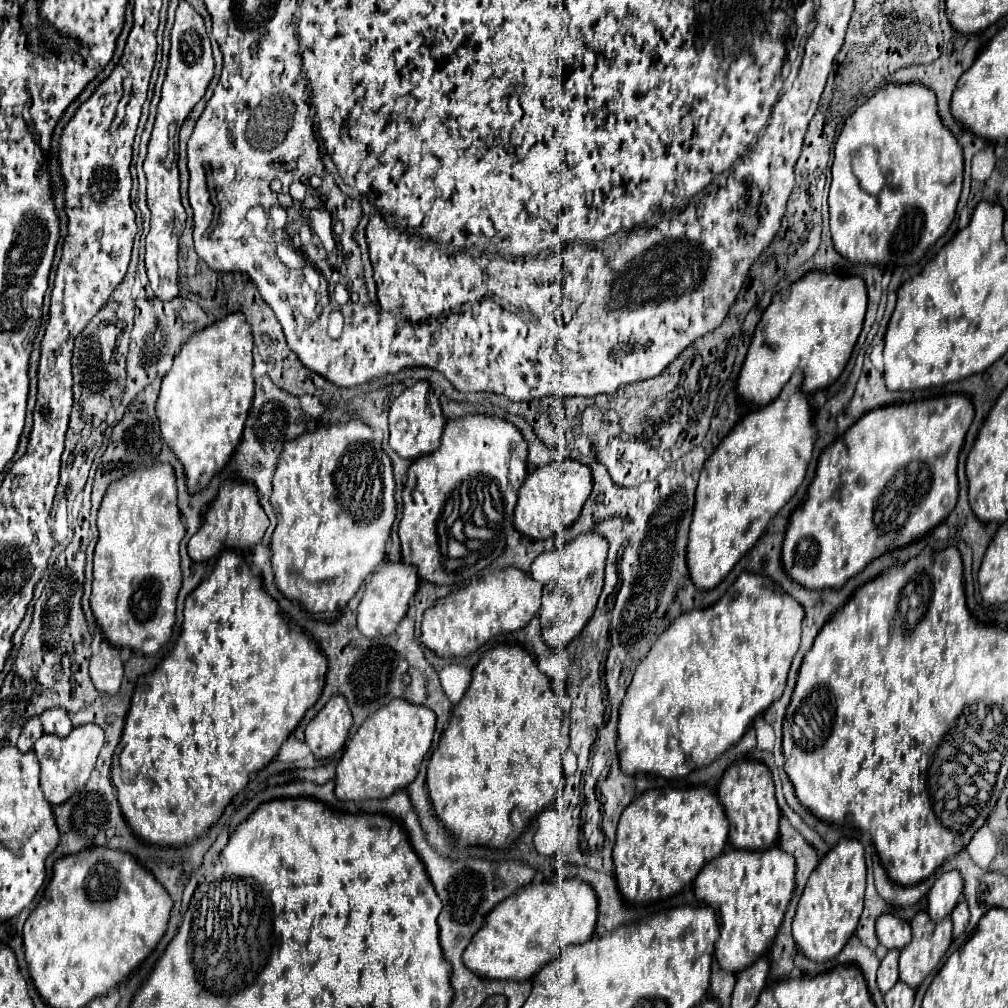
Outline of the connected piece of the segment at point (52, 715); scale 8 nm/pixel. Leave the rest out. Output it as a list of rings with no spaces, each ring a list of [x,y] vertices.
[[[50,708],[46,712],[42,712],[42,726],[44,726],[44,734],[56,734],[56,736],[66,736],[72,730],[72,722],[70,716],[64,708]]]

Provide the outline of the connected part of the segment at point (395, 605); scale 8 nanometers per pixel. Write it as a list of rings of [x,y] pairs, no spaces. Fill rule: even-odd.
[[[386,562],[376,574],[372,574],[370,582],[366,584],[364,596],[358,604],[358,630],[372,638],[374,634],[392,634],[394,628],[408,612],[408,604],[418,590],[418,568],[408,566],[402,562]]]

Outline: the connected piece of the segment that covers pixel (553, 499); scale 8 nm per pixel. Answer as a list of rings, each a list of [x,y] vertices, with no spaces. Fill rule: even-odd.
[[[570,458],[554,460],[546,466],[540,466],[526,476],[524,484],[518,490],[514,526],[520,534],[526,534],[530,538],[536,540],[550,538],[576,522],[590,492],[592,492],[592,472],[588,466]]]

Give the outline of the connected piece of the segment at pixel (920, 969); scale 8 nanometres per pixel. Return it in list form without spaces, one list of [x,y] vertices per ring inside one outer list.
[[[920,910],[912,926],[912,942],[900,952],[900,980],[912,988],[940,966],[952,942],[952,920],[946,916],[940,922],[932,922],[926,910]]]

